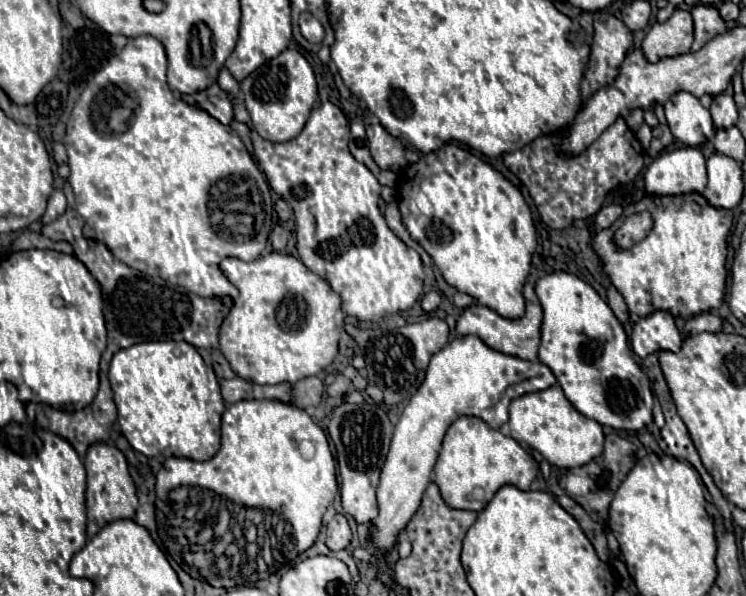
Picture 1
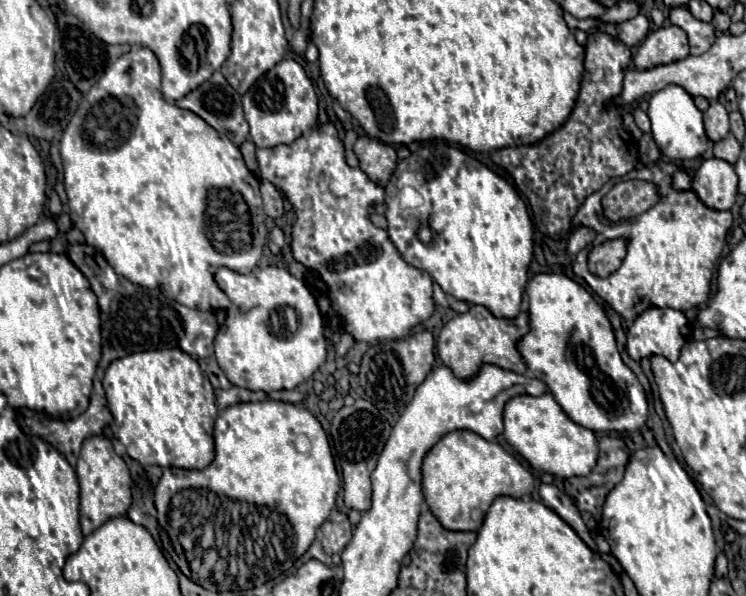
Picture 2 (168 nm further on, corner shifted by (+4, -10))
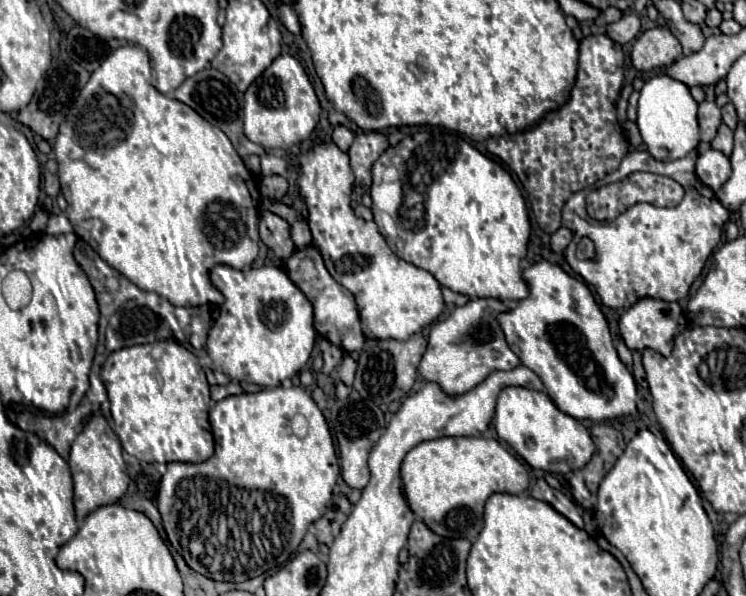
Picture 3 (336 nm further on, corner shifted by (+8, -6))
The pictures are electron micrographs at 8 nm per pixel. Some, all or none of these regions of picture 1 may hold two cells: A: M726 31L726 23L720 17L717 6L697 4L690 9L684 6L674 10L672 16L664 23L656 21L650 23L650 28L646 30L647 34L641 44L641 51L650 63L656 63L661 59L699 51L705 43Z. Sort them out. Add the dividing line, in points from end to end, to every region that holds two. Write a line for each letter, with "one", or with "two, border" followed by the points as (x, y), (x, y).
A: two, border (690, 9), (693, 21), (691, 51)

